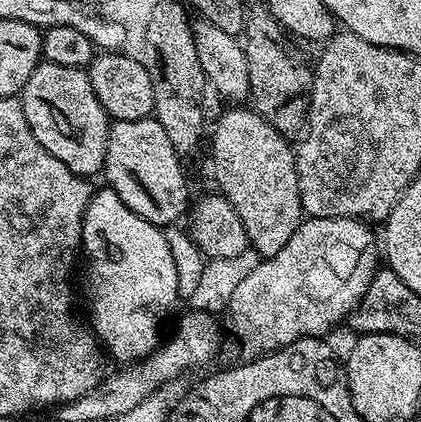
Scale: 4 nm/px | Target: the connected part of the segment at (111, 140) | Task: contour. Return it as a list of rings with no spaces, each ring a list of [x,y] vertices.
[[[153,117],[140,121],[113,120],[108,133],[108,149],[104,157],[102,171],[106,175],[105,186],[132,209],[144,221],[154,223],[163,229],[177,224],[178,218],[188,211],[186,202],[190,191],[186,188],[186,175],[182,172],[183,160],[172,149],[164,125]]]

